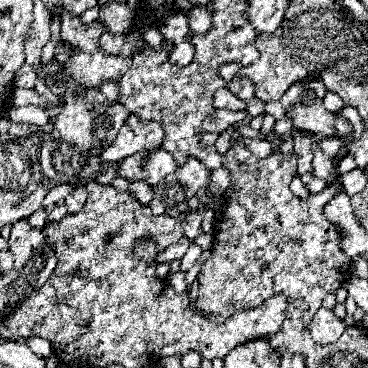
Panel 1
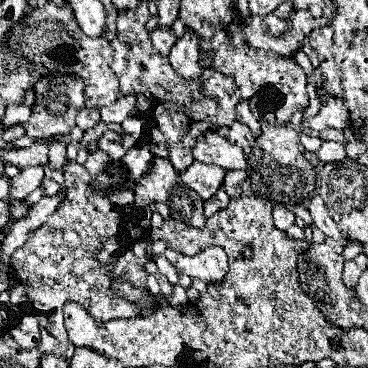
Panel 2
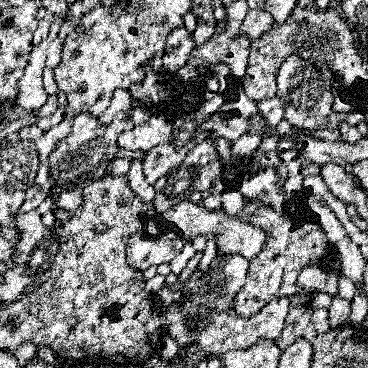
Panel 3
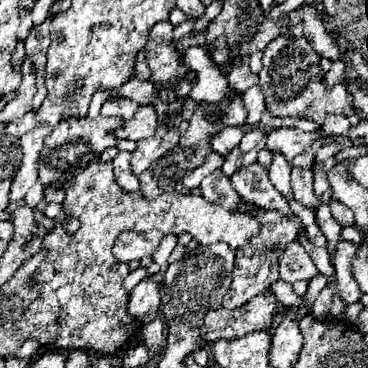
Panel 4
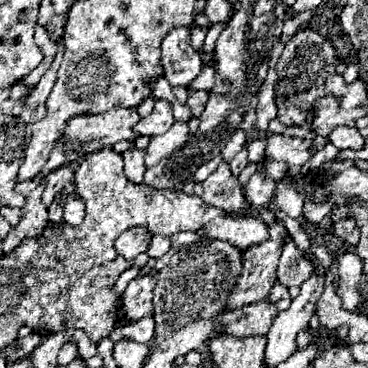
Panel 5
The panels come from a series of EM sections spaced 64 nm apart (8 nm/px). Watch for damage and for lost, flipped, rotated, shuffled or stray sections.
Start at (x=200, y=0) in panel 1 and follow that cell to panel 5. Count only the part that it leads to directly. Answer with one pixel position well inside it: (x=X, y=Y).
(x=217, y=10)

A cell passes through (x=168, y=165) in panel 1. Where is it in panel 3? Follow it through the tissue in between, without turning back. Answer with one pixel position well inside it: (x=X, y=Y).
(x=159, y=161)

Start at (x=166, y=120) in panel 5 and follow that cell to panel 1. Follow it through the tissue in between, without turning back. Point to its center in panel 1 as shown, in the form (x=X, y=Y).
(x=148, y=135)

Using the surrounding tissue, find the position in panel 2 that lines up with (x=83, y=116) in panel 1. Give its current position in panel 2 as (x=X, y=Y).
(x=278, y=134)

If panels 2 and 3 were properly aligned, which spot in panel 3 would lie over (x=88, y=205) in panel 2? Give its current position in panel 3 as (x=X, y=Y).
(x=269, y=197)

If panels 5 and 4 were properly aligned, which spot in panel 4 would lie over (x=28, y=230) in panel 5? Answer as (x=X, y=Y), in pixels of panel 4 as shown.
(x=26, y=244)

